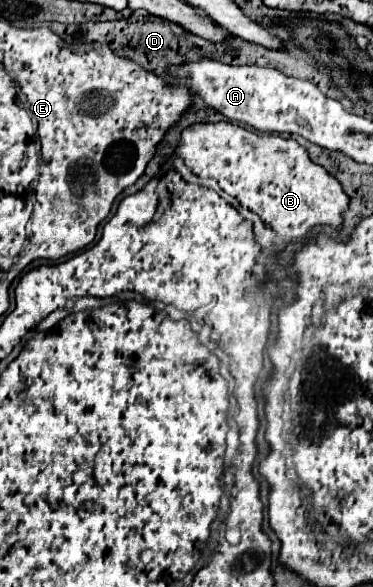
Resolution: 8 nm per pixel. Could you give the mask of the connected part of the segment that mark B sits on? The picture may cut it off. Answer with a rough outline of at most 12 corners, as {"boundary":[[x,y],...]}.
{"boundary":[[198,123],[176,149],[264,225],[342,227],[348,195],[292,139]]}

